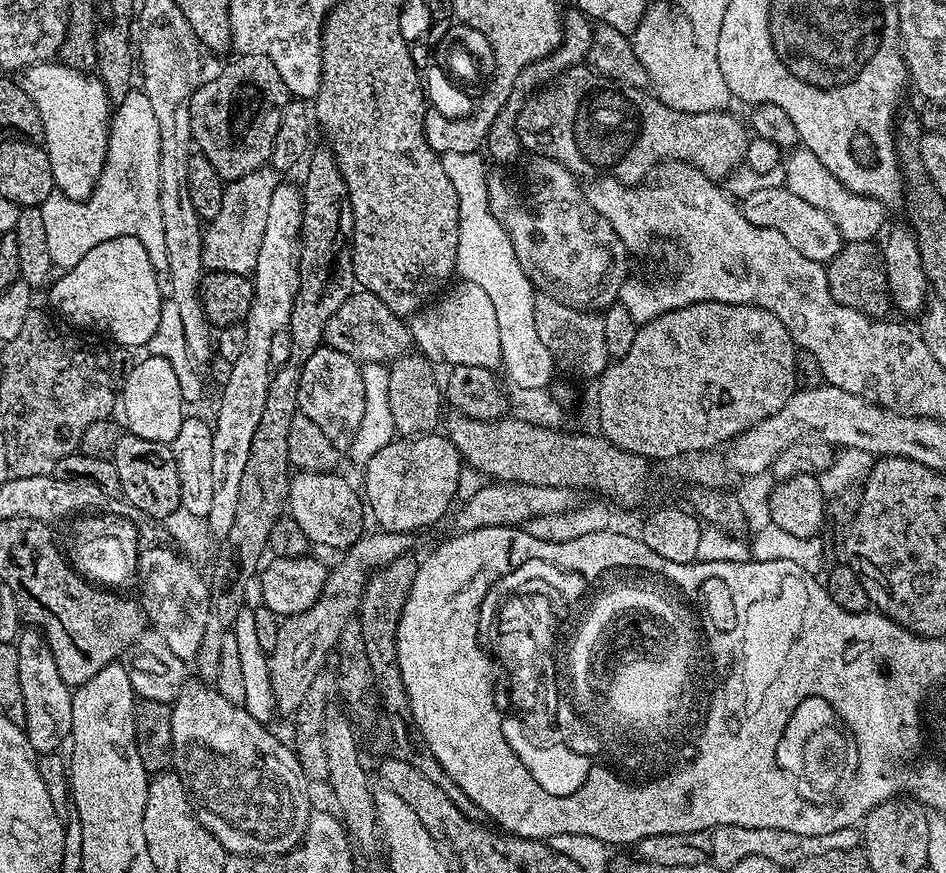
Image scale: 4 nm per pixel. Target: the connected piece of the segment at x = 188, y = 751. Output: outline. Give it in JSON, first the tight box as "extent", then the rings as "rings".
{"extent":[172,678,314,857],"rings":[[[196,678],[189,679],[185,683],[184,688],[178,694],[178,698],[172,704],[172,764],[174,765],[174,771],[186,790],[188,801],[192,803],[192,809],[196,811],[196,817],[200,819],[202,826],[206,826],[206,830],[210,830],[210,834],[214,834],[214,838],[218,838],[218,842],[222,845],[224,851],[229,854],[254,857],[281,856],[290,850],[294,850],[303,840],[308,819],[314,810],[314,804],[308,797],[310,781],[308,775],[302,770],[295,751],[289,745],[287,748],[270,729],[271,727],[268,724],[263,724],[254,719],[243,706],[234,702],[226,702],[226,698],[222,698],[222,694],[216,691],[211,683],[201,682]]]}

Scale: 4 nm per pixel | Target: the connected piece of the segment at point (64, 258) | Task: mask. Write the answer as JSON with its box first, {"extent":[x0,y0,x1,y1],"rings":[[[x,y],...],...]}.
{"extent":[46,90,167,273],"rings":[[[143,90],[128,92],[126,98],[122,98],[122,102],[115,105],[111,113],[108,126],[108,153],[100,175],[103,180],[120,180],[120,210],[90,210],[89,200],[85,200],[83,206],[76,206],[76,200],[72,200],[70,222],[68,214],[62,216],[66,218],[66,222],[62,222],[64,234],[46,234],[46,238],[52,238],[46,240],[46,246],[50,249],[50,258],[57,269],[67,270],[78,266],[78,262],[82,262],[82,258],[90,254],[90,250],[94,250],[94,246],[98,246],[103,240],[129,236],[138,238],[138,242],[146,246],[146,254],[150,254],[150,262],[156,267],[157,273],[167,273],[166,234],[162,230],[162,206],[158,190],[159,153],[158,122],[153,108],[150,107],[150,98],[146,98]]]}

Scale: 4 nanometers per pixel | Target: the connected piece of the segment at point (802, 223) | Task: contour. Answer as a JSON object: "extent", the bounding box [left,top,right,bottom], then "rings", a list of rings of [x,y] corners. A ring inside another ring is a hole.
{"extent":[742,186,842,262],"rings":[[[783,186],[779,188],[763,188],[754,190],[754,194],[743,197],[742,211],[746,222],[763,228],[773,228],[798,250],[798,254],[806,254],[806,258],[829,262],[838,254],[842,241],[838,226],[818,206],[810,206],[810,202],[802,202],[798,194],[790,194],[790,190]]]}

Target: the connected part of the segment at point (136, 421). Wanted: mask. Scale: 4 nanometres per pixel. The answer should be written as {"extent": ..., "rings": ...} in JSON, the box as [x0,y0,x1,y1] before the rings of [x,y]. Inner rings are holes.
{"extent":[122,355,186,446],"rings":[[[145,355],[145,360],[140,360],[128,372],[124,380],[124,392],[122,388],[122,408],[124,404],[124,416],[128,419],[127,431],[138,438],[150,438],[150,442],[162,442],[171,446],[174,438],[178,438],[178,430],[182,430],[182,422],[186,419],[186,401],[182,394],[182,386],[178,386],[178,374],[174,374],[174,366],[166,362],[166,358]]]}

